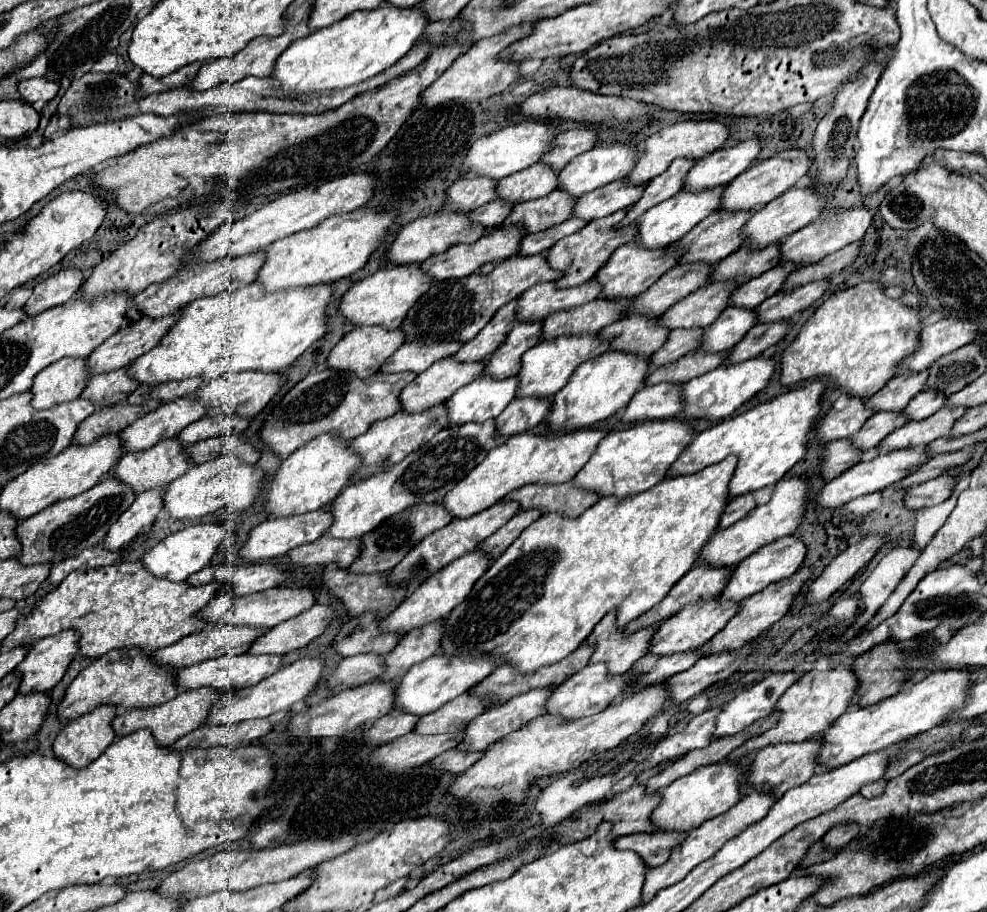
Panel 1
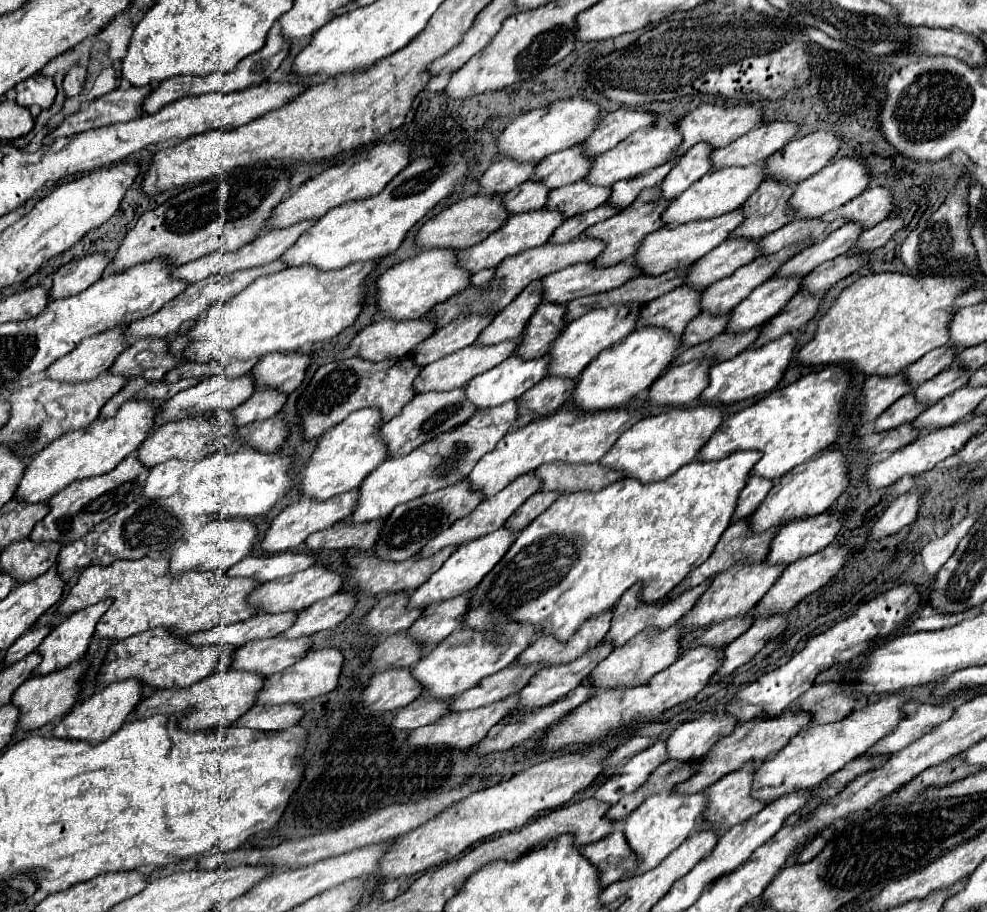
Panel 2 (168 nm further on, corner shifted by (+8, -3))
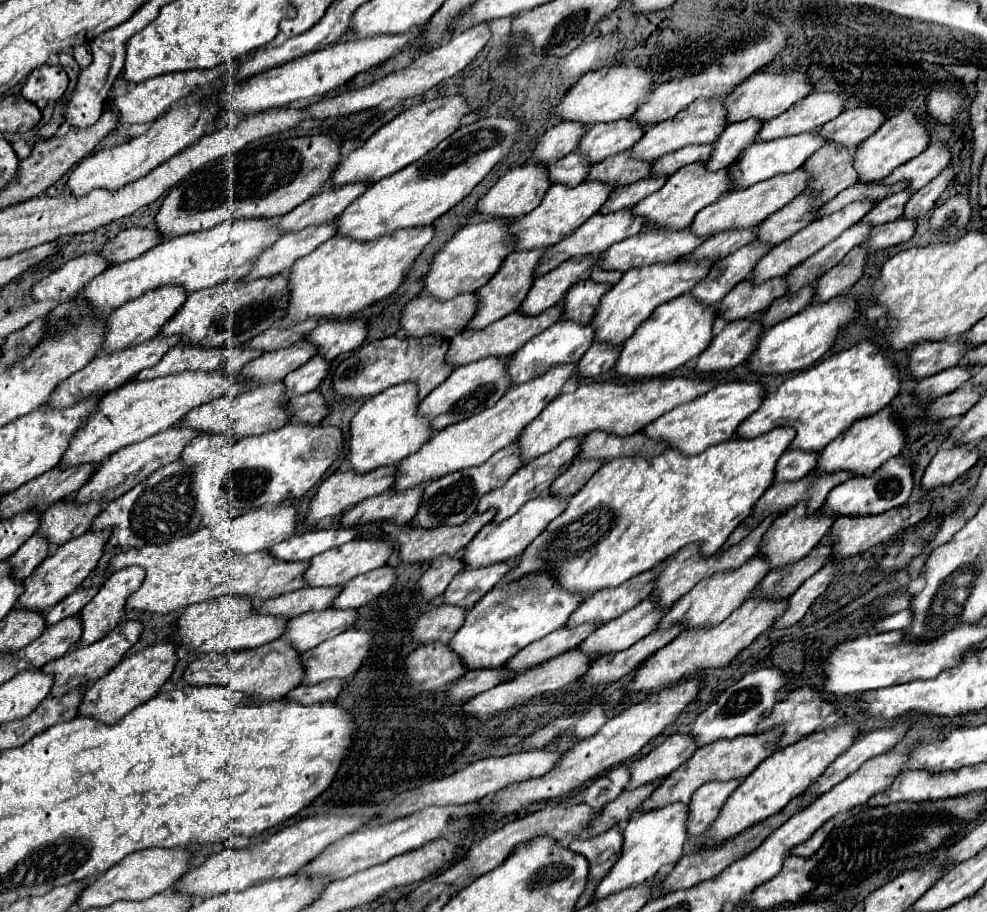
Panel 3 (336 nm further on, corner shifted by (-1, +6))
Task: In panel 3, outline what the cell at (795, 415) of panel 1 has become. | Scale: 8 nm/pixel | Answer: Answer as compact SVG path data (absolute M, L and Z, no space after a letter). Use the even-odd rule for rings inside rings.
M862 340L858 344L854 344L848 350L842 350L838 354L832 354L824 360L820 360L818 364L810 366L808 370L802 370L800 374L784 380L784 384L772 392L766 394L760 408L748 416L736 430L736 438L756 438L760 434L766 434L774 428L794 428L796 430L796 438L792 440L790 448L800 448L800 450L810 450L810 452L820 452L828 442L836 440L842 432L846 432L856 420L866 418L870 414L880 412L884 406L890 404L890 400L898 394L900 390L900 380L898 380L898 372L894 368L894 364L890 362L890 358L884 356L884 352L874 346L868 340Z

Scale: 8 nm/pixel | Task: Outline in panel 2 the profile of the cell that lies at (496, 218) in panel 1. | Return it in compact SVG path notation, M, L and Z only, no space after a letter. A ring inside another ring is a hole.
M527 181L519 187L515 187L511 193L503 195L503 203L507 205L509 213L521 213L521 211L533 211L543 209L549 197L549 187L541 181Z

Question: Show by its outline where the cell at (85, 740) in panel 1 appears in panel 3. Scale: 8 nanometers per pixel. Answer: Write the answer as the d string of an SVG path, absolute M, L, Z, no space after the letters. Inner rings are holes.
M162 642L148 646L142 652L136 652L134 656L122 660L118 666L114 666L104 678L100 678L94 686L90 686L78 706L80 718L96 718L100 722L118 722L122 716L138 708L140 704L154 698L160 690L160 686L170 678L176 664L176 644L174 642Z

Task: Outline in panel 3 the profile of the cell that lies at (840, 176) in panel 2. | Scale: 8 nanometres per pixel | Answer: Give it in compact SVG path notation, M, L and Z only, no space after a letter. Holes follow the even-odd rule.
M910 110L900 112L898 116L886 120L872 136L868 136L868 140L856 146L852 166L858 172L858 182L872 184L872 182L882 180L884 176L888 176L888 172L892 172L892 168L898 168L900 164L924 152L926 146L928 146L928 132L924 128L924 120L914 118Z

